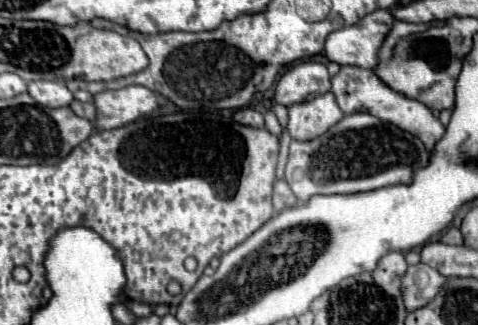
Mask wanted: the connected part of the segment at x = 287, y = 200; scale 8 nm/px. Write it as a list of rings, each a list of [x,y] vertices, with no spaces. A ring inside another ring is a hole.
[[[277,179],[273,185],[273,205],[277,211],[297,205],[297,197],[293,195],[293,191],[289,189],[285,179]]]

